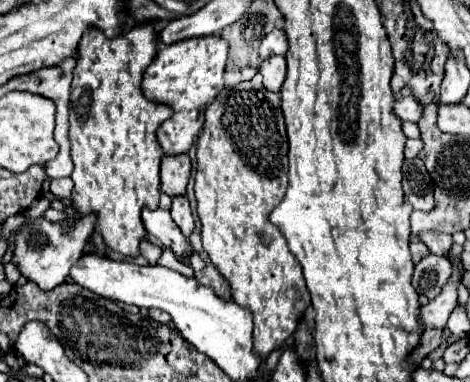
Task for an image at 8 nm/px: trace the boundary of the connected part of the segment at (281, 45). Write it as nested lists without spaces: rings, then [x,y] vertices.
[[[272,30],[268,36],[264,36],[262,44],[260,44],[260,56],[262,60],[268,58],[268,54],[286,54],[288,52],[288,38],[284,30]]]

